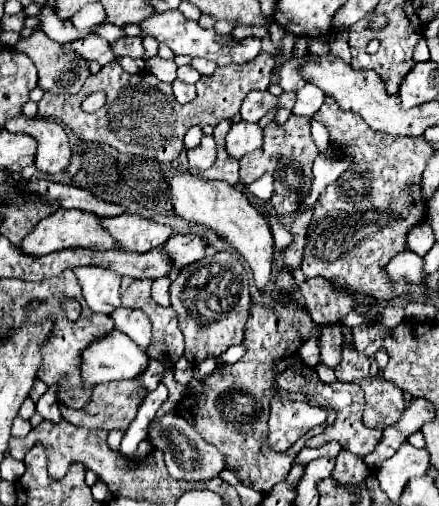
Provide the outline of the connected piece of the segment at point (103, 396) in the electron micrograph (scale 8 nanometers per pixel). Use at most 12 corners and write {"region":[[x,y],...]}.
{"region":[[133,380],[101,384],[81,410],[75,426],[127,430],[145,392]]}

